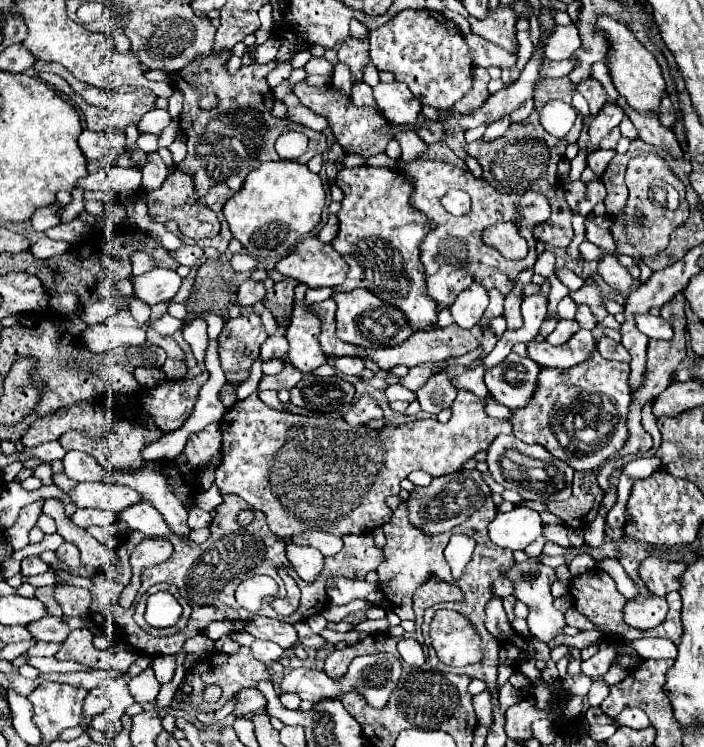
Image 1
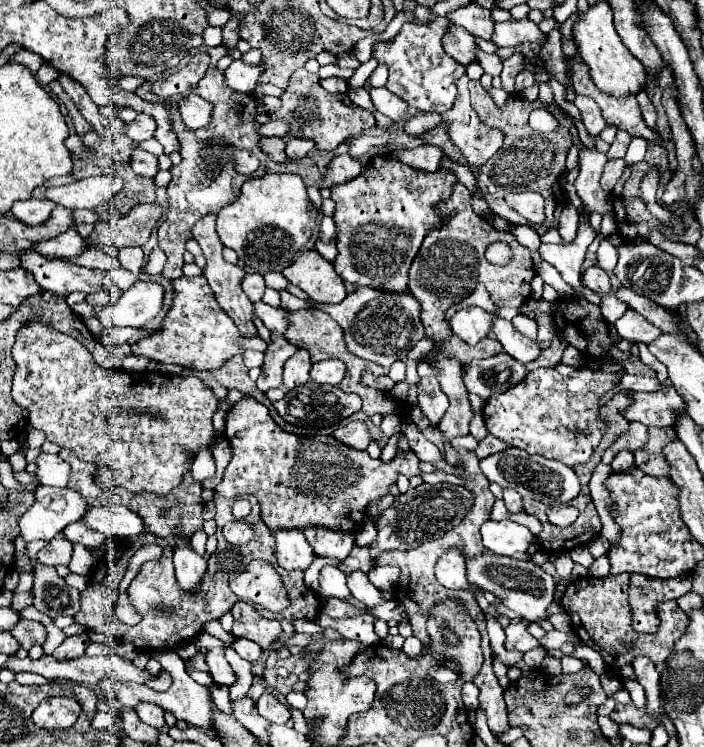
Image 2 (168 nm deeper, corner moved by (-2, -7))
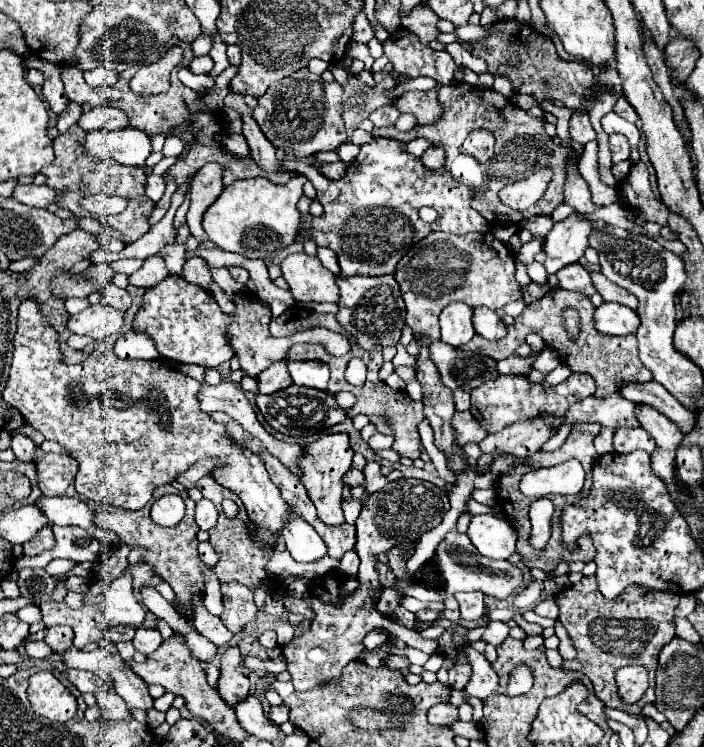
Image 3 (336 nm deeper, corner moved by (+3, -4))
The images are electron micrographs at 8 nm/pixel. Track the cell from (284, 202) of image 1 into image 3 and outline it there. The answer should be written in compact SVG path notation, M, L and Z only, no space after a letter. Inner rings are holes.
M294 176L288 184L272 184L266 178L250 178L250 180L236 180L222 190L216 202L206 210L202 228L208 238L226 252L238 252L246 258L262 258L270 260L276 258L282 250L286 250L300 226L298 214L298 200L302 196L302 184L306 176Z

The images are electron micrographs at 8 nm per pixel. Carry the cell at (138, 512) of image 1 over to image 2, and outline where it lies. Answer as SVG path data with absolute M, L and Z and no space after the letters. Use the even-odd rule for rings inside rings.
M99 505L85 513L83 521L107 537L137 537L145 533L143 519L123 505Z

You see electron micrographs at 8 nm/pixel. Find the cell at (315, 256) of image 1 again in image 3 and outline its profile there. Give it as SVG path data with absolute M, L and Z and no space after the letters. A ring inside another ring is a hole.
M290 254L282 264L282 276L286 278L296 302L338 302L336 276L326 270L316 256Z

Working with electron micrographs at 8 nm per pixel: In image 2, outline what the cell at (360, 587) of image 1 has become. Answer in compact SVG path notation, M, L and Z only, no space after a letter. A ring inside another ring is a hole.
M323 567L319 577L319 595L323 601L331 597L347 601L351 597L351 591L347 587L345 573L341 573L337 567Z

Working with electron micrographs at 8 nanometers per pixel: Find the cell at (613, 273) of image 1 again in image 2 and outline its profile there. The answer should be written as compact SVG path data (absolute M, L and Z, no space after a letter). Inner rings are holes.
M595 265L595 267L589 267L589 269L583 273L583 285L589 287L591 291L595 291L595 293L603 293L603 295L613 293L609 275L607 275L601 267L597 267L597 265Z

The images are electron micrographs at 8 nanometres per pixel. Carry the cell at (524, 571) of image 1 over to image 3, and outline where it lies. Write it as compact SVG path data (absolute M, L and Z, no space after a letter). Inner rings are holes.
M452 528L444 536L444 540L438 544L438 548L436 548L436 564L440 568L440 574L446 580L445 590L447 596L443 604L444 608L448 610L459 610L453 609L449 605L449 599L456 592L474 592L474 590L480 590L486 596L508 598L510 594L514 594L514 592L518 592L518 590L522 590L526 586L526 582L522 578L522 570L518 570L514 564L510 564L506 560L488 560L488 558L482 558L478 554L478 550L474 550L470 538L466 534L462 534L462 532L458 532L456 528Z

